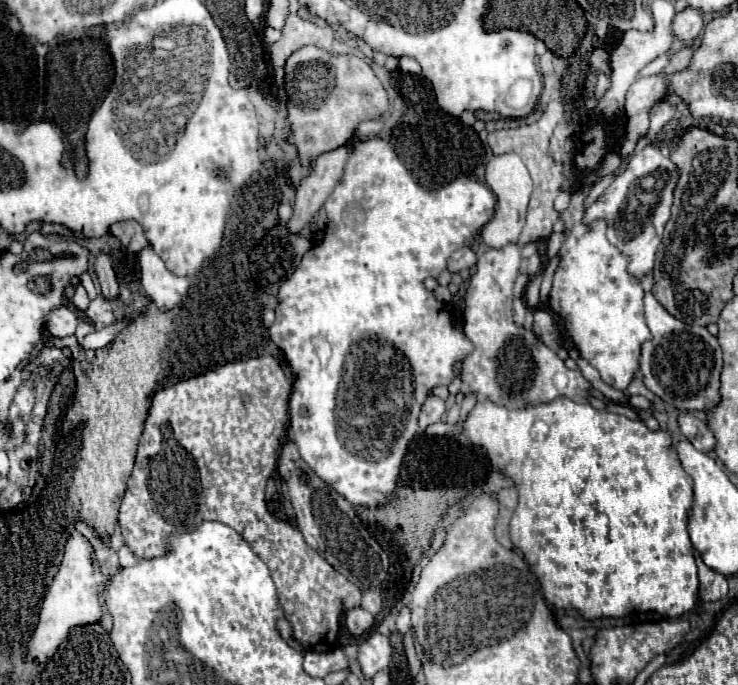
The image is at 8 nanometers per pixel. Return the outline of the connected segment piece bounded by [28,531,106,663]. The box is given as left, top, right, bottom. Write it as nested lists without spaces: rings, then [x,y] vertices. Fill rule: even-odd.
[[[78,531],[72,533],[72,537],[66,543],[66,553],[64,553],[60,571],[54,577],[54,581],[44,597],[38,627],[28,641],[28,659],[36,659],[38,663],[48,661],[56,653],[58,645],[66,639],[66,635],[70,633],[70,629],[74,625],[88,625],[88,623],[100,621],[102,609],[100,609],[98,595],[104,587],[104,581],[106,581],[106,577],[102,575],[100,567],[94,563],[92,545]]]

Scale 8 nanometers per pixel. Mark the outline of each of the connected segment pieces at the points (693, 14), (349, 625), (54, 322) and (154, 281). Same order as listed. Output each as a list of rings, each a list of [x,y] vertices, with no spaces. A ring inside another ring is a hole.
[[[684,9],[680,13],[676,13],[674,21],[672,21],[672,31],[674,37],[686,45],[692,45],[700,33],[704,29],[704,21],[702,21],[702,13],[696,9]]]
[[[360,607],[358,609],[350,609],[346,613],[346,629],[354,637],[360,637],[366,631],[370,631],[374,627],[374,623],[376,623],[374,615],[368,613],[368,611],[364,611],[364,609],[360,609]]]
[[[62,306],[60,309],[54,309],[48,315],[48,331],[56,337],[74,335],[76,323],[78,323],[76,321],[76,315],[70,309],[66,309],[66,306]]]
[[[146,247],[138,255],[140,269],[142,269],[142,289],[152,299],[154,305],[162,311],[174,309],[178,301],[188,293],[190,283],[186,277],[176,277],[170,273],[164,265],[164,261],[152,251],[152,247]]]

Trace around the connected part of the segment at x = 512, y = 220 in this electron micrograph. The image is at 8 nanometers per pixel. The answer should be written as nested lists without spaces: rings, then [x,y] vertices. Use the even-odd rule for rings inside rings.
[[[516,153],[494,157],[486,167],[486,183],[496,193],[498,203],[496,203],[494,217],[482,229],[482,241],[492,249],[502,249],[510,243],[518,243],[518,237],[520,237],[520,231],[522,231],[524,219],[526,219],[528,199],[532,193],[532,179],[528,175],[526,165],[522,163],[522,159]]]

